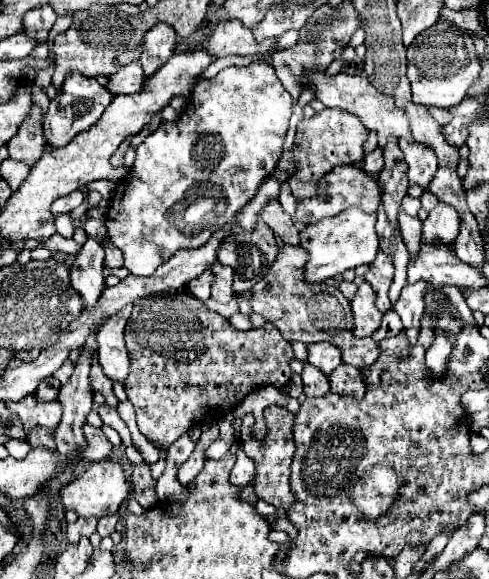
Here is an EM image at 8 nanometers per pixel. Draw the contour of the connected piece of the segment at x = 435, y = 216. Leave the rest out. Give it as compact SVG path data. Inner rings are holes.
M438 202L434 210L430 210L428 218L422 222L422 242L434 242L440 238L444 244L454 242L460 230L460 216L452 206Z

